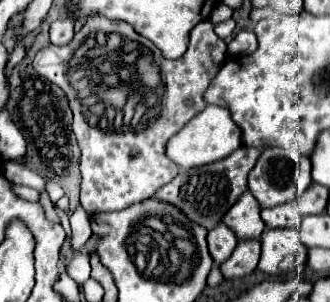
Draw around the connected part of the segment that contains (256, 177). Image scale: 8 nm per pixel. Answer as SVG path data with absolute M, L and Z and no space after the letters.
M267 147L261 153L257 165L249 173L249 191L259 201L259 205L263 209L277 207L277 205L293 201L311 183L313 181L311 181L311 161L309 161L309 157L305 157L297 151L291 151L291 149L281 149L281 147Z

